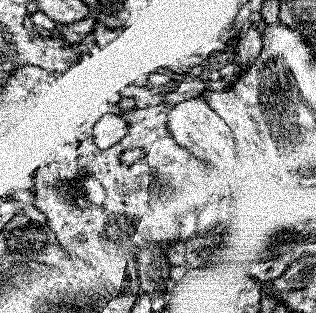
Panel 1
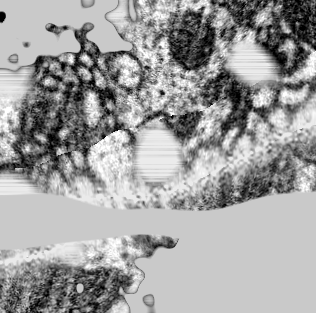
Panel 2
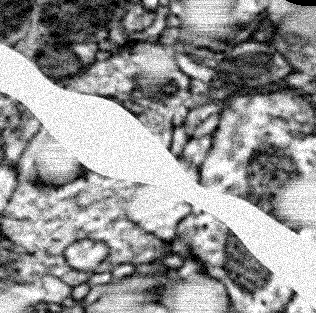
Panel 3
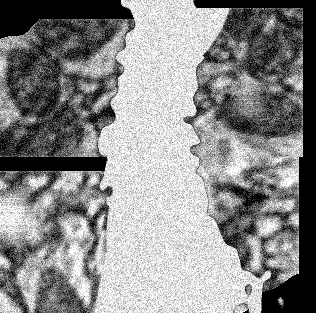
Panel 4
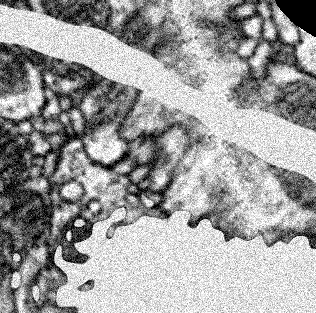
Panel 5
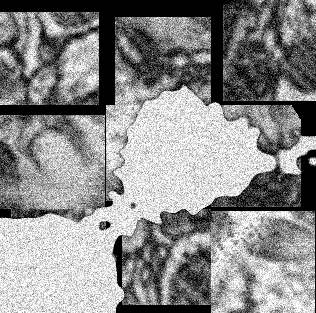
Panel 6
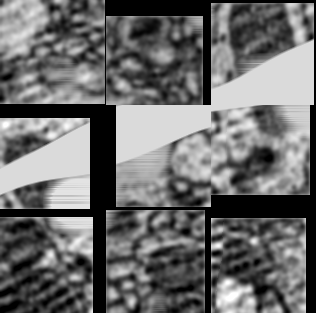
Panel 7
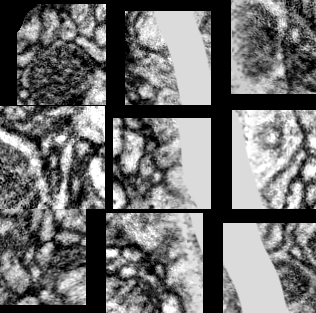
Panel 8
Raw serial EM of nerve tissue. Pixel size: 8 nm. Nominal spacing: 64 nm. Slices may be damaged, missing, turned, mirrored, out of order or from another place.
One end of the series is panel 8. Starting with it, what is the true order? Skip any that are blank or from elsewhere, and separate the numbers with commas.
8, 6, 5, 4, 7, 2, 3, 1

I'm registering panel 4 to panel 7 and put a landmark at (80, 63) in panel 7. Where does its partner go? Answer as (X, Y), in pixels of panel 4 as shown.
(291, 184)

